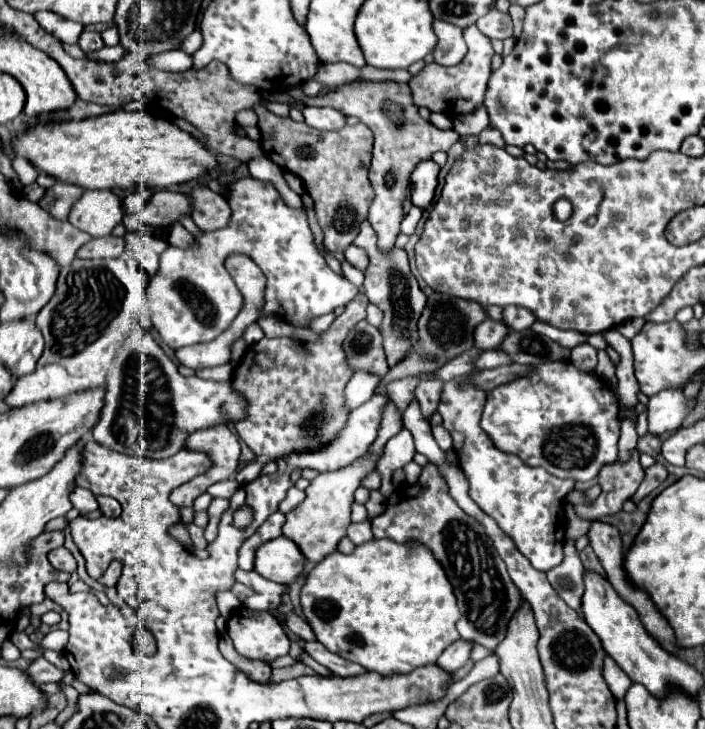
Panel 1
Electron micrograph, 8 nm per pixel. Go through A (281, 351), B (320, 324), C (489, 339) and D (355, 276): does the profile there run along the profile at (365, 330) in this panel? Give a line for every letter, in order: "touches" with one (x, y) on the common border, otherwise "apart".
A: touches (343, 349)
B: apart
C: apart
D: apart

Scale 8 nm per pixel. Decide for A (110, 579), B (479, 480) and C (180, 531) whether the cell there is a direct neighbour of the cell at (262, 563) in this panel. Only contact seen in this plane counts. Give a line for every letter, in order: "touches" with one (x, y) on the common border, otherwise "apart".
A: apart
B: apart
C: apart

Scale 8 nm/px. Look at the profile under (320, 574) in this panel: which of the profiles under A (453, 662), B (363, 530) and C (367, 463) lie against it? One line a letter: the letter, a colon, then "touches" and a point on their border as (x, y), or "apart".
A: touches (446, 648)
B: touches (365, 542)
C: touches (325, 556)

